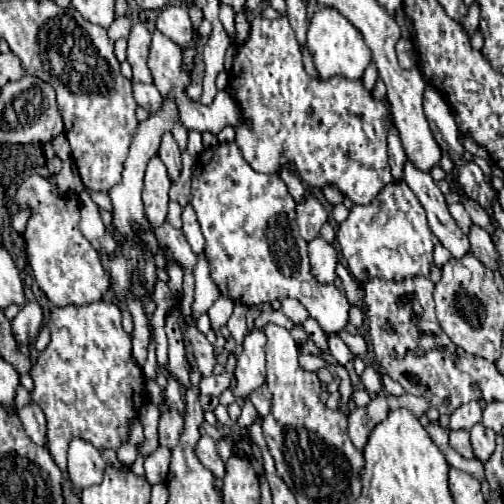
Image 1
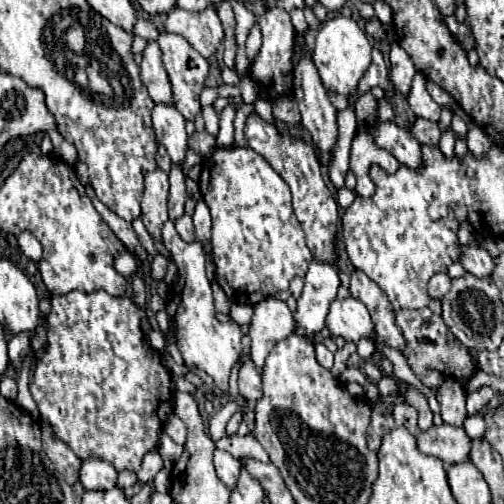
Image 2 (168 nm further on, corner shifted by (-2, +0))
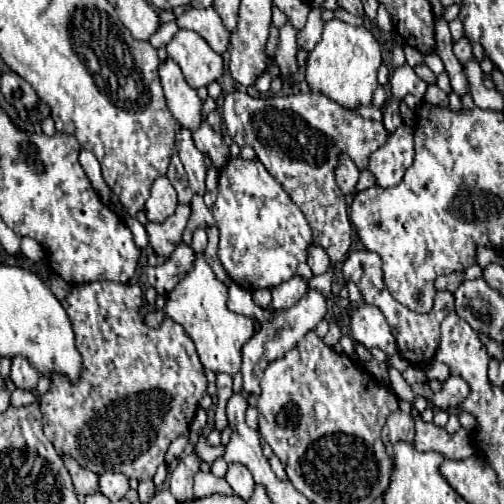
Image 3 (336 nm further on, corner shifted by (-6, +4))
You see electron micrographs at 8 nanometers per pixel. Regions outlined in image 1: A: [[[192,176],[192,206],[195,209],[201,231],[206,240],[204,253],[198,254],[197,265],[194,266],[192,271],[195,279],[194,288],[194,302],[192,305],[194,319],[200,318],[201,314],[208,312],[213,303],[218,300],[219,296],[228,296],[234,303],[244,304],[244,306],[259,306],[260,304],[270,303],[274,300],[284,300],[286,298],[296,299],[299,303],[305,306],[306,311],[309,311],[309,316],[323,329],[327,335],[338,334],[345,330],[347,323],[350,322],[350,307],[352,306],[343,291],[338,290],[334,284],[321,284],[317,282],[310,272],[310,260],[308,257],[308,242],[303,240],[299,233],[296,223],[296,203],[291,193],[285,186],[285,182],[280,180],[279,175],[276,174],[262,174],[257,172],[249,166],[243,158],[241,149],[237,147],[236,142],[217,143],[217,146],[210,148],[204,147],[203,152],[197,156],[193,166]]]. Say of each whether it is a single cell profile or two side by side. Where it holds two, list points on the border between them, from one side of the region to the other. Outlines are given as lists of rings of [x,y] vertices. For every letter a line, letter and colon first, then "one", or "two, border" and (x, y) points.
A: two, border (204, 252), (204, 256), (209, 264), (210, 275), (220, 294)

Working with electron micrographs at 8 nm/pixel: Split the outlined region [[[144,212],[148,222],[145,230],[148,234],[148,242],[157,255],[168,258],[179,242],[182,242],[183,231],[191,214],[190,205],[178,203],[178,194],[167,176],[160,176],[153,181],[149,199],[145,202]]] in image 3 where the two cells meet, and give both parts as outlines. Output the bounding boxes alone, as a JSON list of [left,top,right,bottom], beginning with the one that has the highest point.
[[144,176,178,223],[145,203,191,258]]

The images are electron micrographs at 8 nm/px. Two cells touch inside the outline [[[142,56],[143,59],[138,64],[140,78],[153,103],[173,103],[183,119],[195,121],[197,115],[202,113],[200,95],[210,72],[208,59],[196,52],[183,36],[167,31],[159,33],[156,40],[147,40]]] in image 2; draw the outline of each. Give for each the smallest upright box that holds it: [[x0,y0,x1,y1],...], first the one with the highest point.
[[156,31,210,121],[138,40,172,104]]

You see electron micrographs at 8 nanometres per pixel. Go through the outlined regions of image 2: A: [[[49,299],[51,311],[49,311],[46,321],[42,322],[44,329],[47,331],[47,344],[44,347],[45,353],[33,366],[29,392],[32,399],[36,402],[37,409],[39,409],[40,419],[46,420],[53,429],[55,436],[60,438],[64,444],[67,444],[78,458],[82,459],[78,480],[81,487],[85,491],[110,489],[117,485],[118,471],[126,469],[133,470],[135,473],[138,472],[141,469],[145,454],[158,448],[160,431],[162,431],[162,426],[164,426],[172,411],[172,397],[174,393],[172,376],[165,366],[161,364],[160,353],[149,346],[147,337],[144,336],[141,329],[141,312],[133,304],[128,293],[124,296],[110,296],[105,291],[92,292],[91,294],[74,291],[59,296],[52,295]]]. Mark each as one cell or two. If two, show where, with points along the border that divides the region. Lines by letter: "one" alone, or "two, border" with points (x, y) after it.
A: two, border (82, 459), (97, 456), (106, 460), (118, 470)

